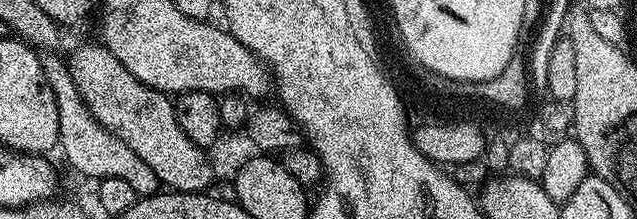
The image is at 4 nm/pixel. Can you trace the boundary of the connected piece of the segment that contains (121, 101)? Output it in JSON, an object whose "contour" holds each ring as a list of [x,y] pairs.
{"contour":[[[95,44],[82,46],[67,62],[74,87],[85,107],[106,131],[118,135],[138,159],[146,159],[161,186],[178,193],[205,192],[207,185],[214,181],[209,154],[201,146],[190,143],[186,131],[178,127],[173,98],[130,75],[111,51],[103,44]]]}

